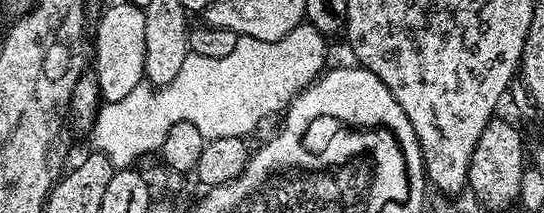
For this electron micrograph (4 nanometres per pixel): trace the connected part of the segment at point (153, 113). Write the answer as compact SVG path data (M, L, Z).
M307 21L287 36L267 42L238 36L231 57L199 57L190 54L175 81L154 89L142 85L131 89L123 101L105 103L93 122L93 147L106 155L116 169L129 169L136 159L160 152L168 130L179 122L190 122L206 141L225 137L249 137L249 134L276 111L284 112L298 91L304 91L326 70L327 39Z

